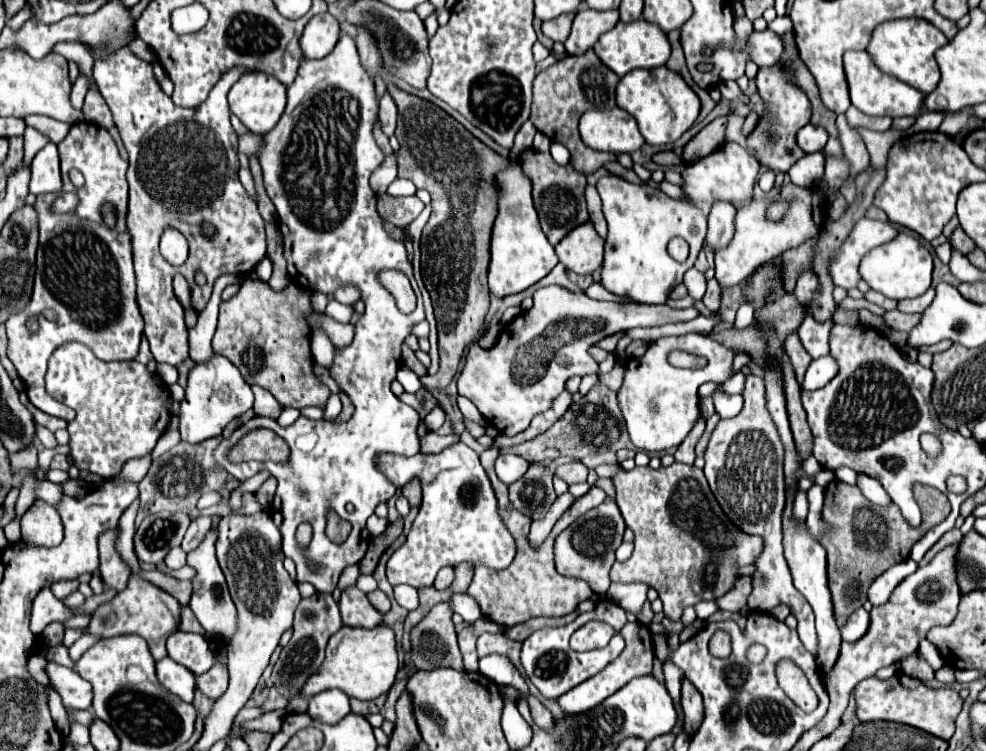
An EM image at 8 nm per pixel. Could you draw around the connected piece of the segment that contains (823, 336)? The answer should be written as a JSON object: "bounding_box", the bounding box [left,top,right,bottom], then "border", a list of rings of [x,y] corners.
{"bounding_box":[799,316,835,358],"border":[[[809,316],[809,328],[807,326],[799,328],[801,342],[813,358],[821,358],[821,356],[829,354],[829,336],[831,336],[833,324],[835,324],[833,320],[817,322],[813,316]]]}

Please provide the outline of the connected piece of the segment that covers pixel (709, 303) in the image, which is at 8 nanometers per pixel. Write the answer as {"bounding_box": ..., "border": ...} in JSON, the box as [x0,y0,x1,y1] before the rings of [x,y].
{"bounding_box":[703,278,721,312],"border":[[[715,278],[707,280],[707,292],[705,292],[705,296],[703,296],[703,304],[705,304],[711,312],[719,310],[719,306],[721,306],[721,292],[719,292],[719,284],[717,284]]]}

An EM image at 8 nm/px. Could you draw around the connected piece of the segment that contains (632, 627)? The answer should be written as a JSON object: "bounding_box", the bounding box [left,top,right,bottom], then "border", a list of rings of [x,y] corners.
{"bounding_box":[559,622,653,716],"border":[[[627,622],[623,626],[623,638],[627,642],[625,650],[607,666],[603,668],[603,672],[599,676],[593,676],[591,680],[585,680],[583,684],[571,688],[571,692],[563,694],[559,698],[559,706],[563,710],[565,716],[575,716],[577,712],[589,712],[591,708],[599,706],[605,698],[609,698],[611,694],[615,694],[619,688],[623,688],[629,680],[633,680],[635,676],[643,676],[643,674],[651,674],[651,668],[653,668],[653,634],[647,626],[639,624],[639,622]]]}

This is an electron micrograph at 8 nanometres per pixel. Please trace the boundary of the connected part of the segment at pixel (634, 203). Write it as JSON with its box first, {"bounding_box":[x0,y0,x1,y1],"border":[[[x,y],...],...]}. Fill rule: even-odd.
{"bounding_box":[597,142,761,304],"border":[[[725,142],[721,148],[717,148],[709,156],[705,156],[693,164],[687,164],[687,168],[681,172],[683,198],[679,198],[679,200],[673,200],[667,194],[661,194],[659,190],[651,190],[649,184],[633,184],[619,176],[603,176],[597,182],[597,190],[603,200],[603,214],[609,224],[609,234],[605,240],[605,260],[601,266],[601,284],[609,292],[619,294],[619,296],[629,296],[631,300],[641,302],[641,304],[663,304],[667,300],[669,292],[673,290],[673,286],[681,282],[683,274],[693,266],[699,250],[703,248],[705,232],[707,232],[707,216],[709,216],[711,204],[715,204],[715,200],[725,200],[725,202],[739,206],[747,200],[751,200],[759,168],[761,168],[759,162],[743,146],[739,146],[737,142]],[[675,236],[685,238],[691,248],[689,258],[685,262],[673,260],[667,252],[667,242]]]}

